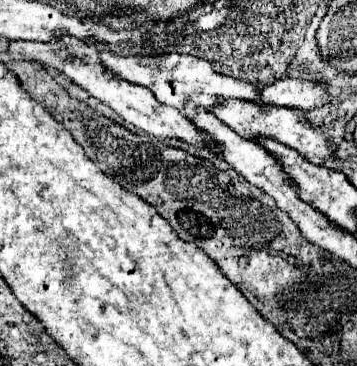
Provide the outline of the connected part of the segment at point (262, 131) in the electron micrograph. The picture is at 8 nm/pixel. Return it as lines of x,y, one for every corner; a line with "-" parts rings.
225,101
223,105
217,105
211,109
215,117
219,117
225,125
229,125
235,133
247,139
257,139
257,137
271,137
277,141
283,141
291,149
297,149
303,157
307,157
315,165
333,165
337,163
335,151
329,145
325,133
309,123
309,119
303,115
303,111
297,109
281,109
281,107
265,107
257,103
247,103
247,101

